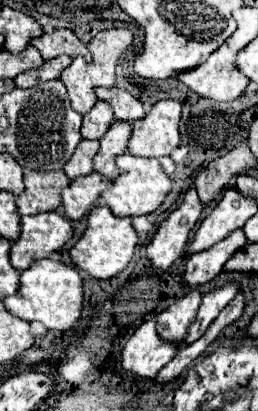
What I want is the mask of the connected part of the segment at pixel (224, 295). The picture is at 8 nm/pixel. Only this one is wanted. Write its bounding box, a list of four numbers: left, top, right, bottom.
[186,284,236,344]

